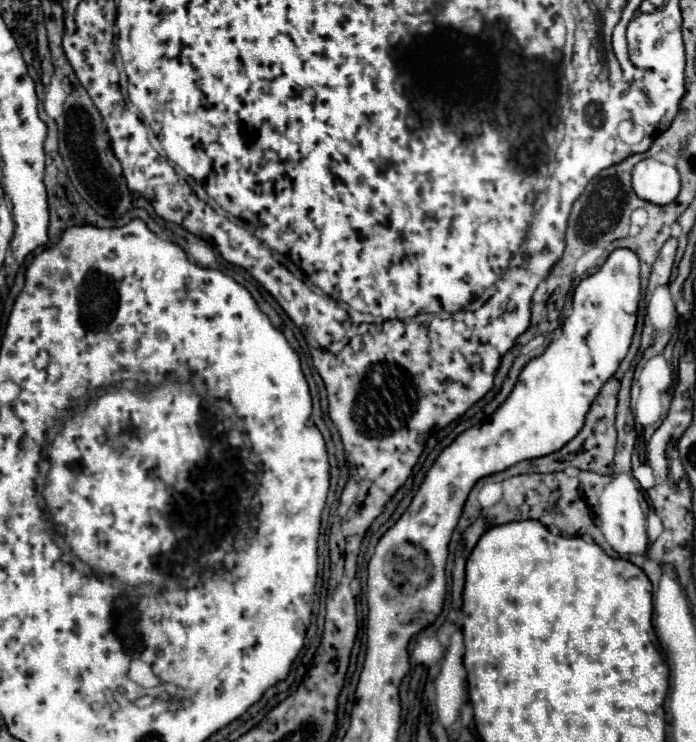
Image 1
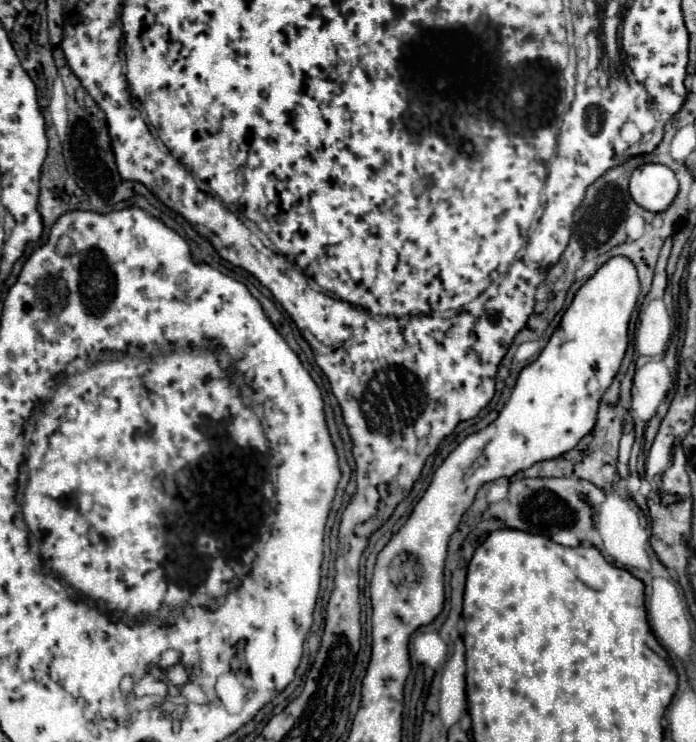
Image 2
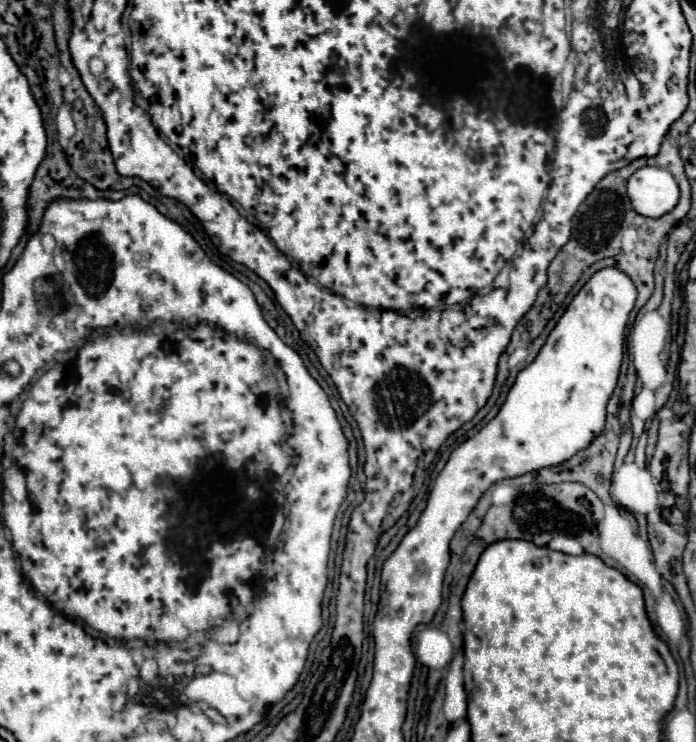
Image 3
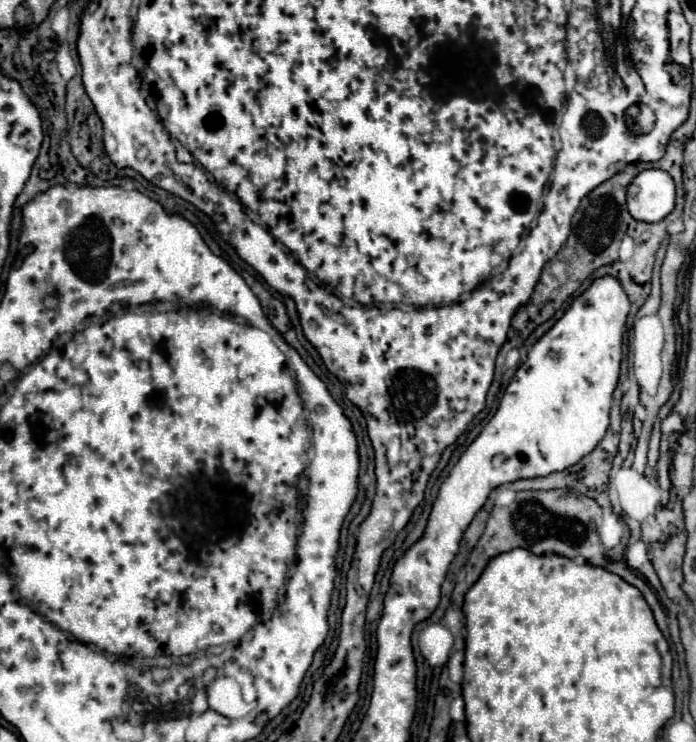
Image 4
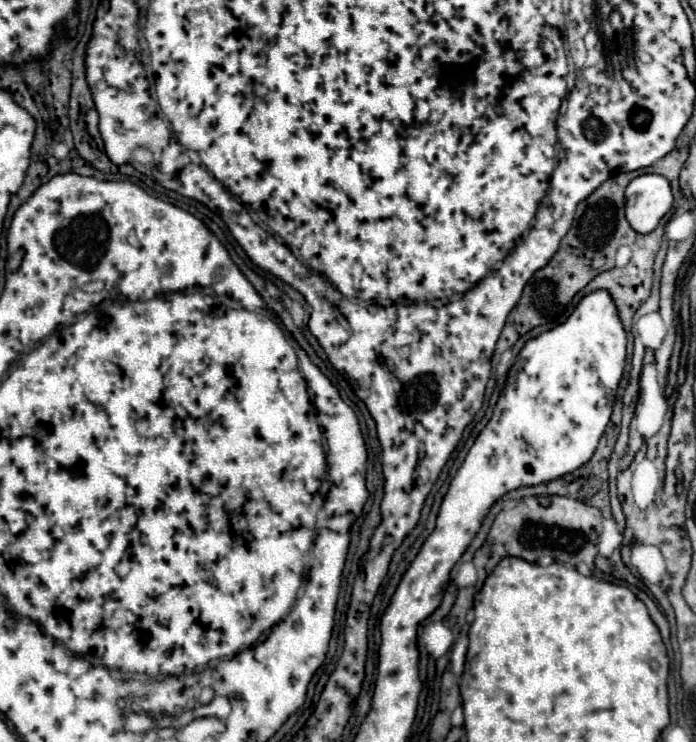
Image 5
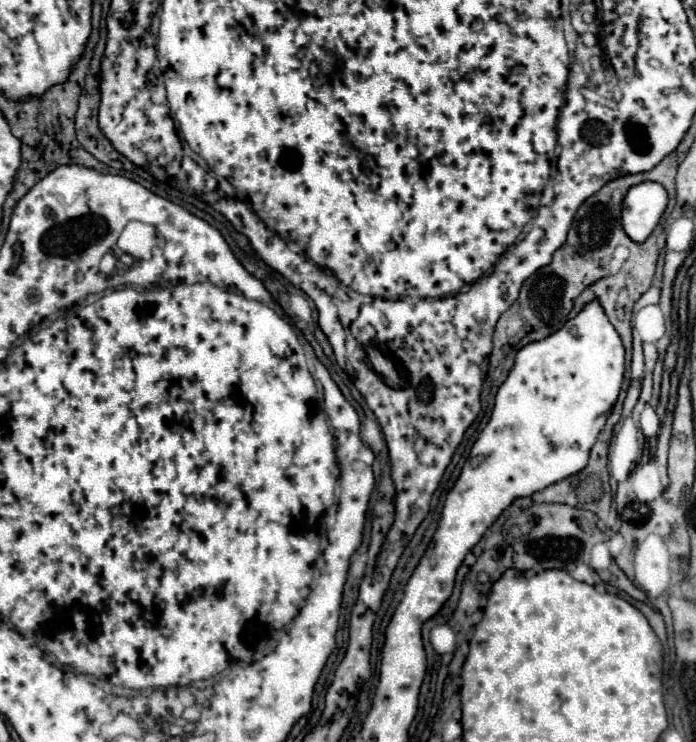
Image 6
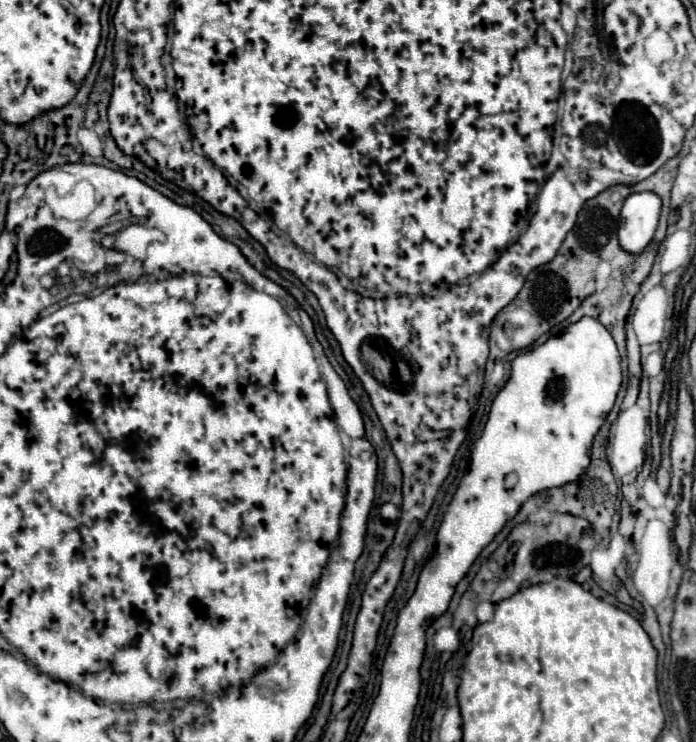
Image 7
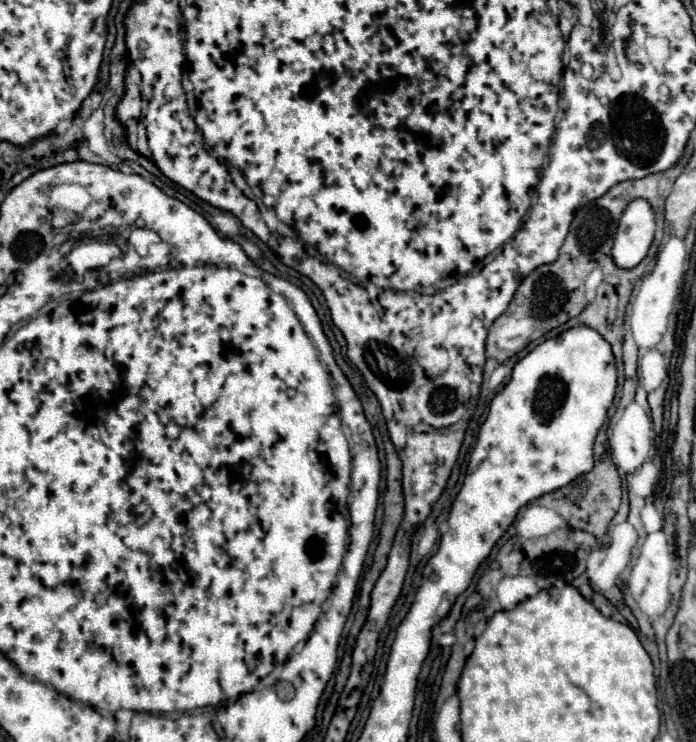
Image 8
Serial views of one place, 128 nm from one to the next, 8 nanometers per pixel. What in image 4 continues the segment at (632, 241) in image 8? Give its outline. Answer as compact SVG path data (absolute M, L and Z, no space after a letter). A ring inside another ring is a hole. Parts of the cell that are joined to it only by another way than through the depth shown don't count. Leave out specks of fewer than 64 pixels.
M644 170L628 186L628 212L634 220L654 224L674 210L674 180L664 170Z

